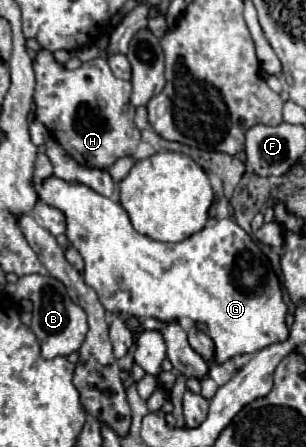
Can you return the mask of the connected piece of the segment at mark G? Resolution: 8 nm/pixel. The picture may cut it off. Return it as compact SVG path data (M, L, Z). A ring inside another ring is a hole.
M48 176L40 184L34 184L34 190L40 202L62 210L66 216L66 236L86 262L84 280L96 290L106 310L140 318L152 316L166 322L178 318L204 322L216 346L216 360L212 364L222 364L228 358L244 352L254 354L274 342L288 338L286 306L282 302L278 278L268 258L258 252L254 240L234 220L222 218L214 226L206 224L198 234L192 234L182 242L158 242L138 234L132 228L126 210L118 202L94 192L82 182L66 182L56 176Z

